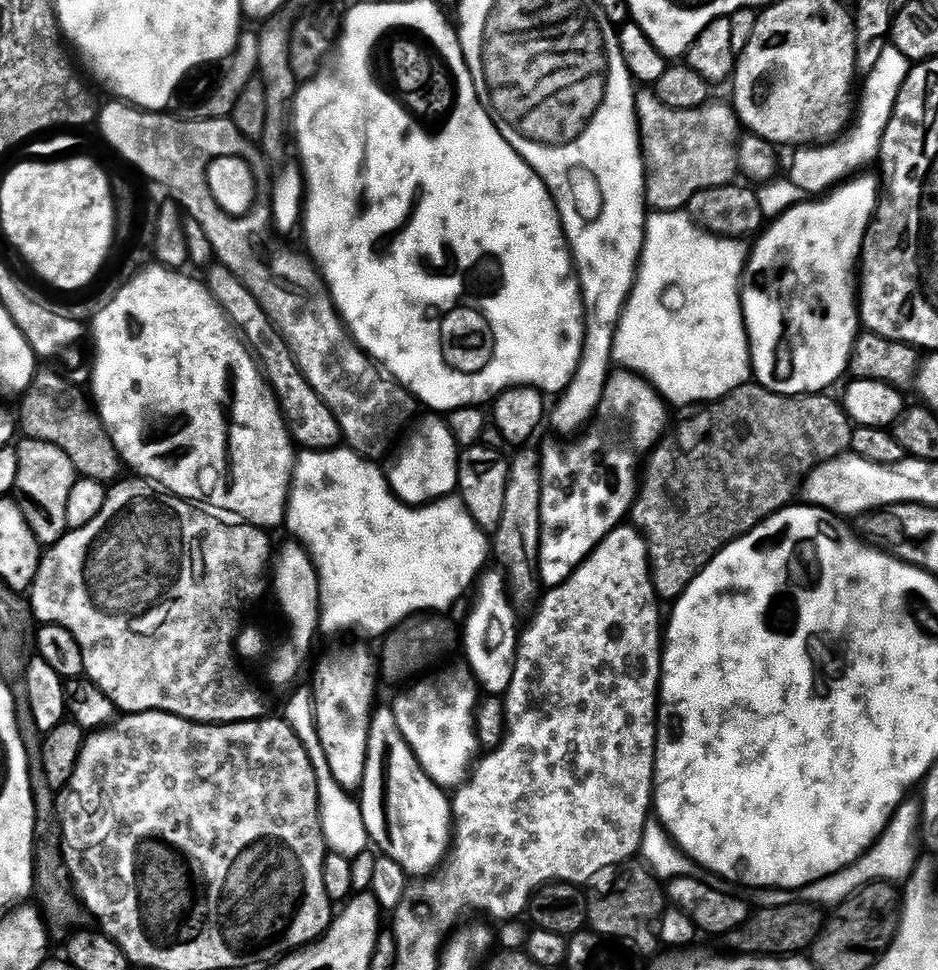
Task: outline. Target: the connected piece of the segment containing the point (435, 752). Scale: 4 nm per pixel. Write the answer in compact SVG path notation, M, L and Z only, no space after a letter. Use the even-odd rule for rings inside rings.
M467 663L443 668L436 670L441 672L433 671L409 683L403 689L405 692L390 705L390 711L396 719L398 731L412 748L425 774L441 788L455 790L469 779L470 769L477 759L476 709L482 692Z

